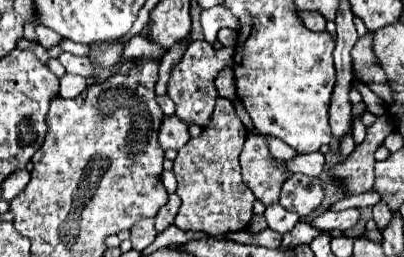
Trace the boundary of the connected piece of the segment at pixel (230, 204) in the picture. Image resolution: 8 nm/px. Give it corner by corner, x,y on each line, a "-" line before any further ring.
219,97
209,125
203,127
199,137
191,137
175,157
173,173
177,177
177,195
183,201
175,217
175,225
179,229
205,231
213,237
219,237
229,231
243,231
249,227
255,197
241,179
239,153
245,139
247,129
237,117
233,103

